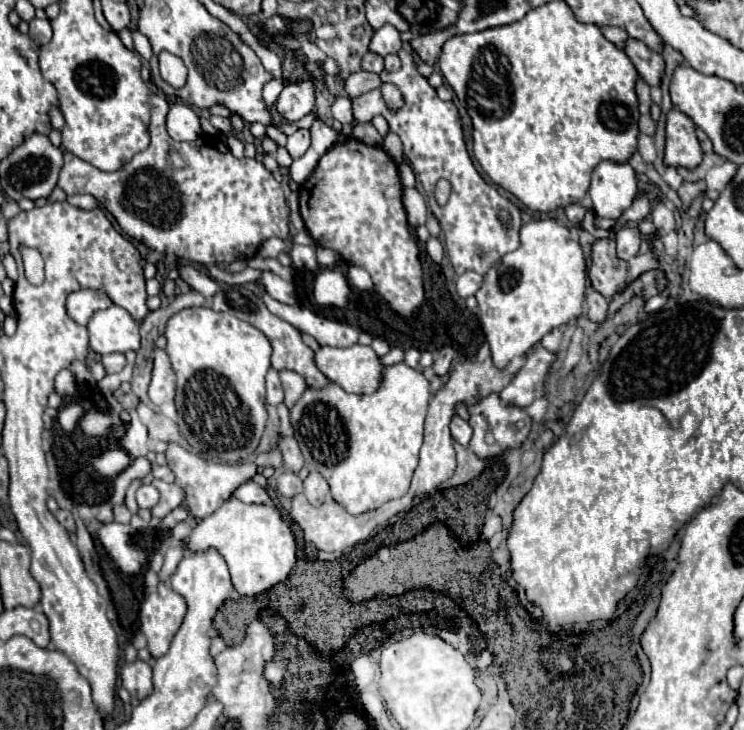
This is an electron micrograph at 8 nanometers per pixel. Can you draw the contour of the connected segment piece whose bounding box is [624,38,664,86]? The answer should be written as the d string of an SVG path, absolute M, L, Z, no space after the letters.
M632 38L626 42L624 52L628 54L632 64L640 72L640 78L648 86L660 86L660 80L664 76L664 58L660 54L648 50L648 46L644 46L644 42L636 42Z

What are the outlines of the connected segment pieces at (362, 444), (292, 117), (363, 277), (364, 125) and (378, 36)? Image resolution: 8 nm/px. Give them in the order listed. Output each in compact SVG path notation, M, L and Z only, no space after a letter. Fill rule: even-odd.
M400 362L384 368L382 386L370 396L348 394L334 382L320 390L306 388L290 410L290 422L306 466L324 476L338 504L350 514L362 514L408 492L418 466L428 402L430 384L424 374Z
M306 80L286 86L276 100L276 110L288 122L296 122L310 114L314 110L314 82Z
M350 266L346 278L348 278L350 286L356 288L358 292L368 292L368 290L372 290L372 278L370 278L370 274L368 274L364 268Z
M358 122L358 124L354 126L352 136L358 138L358 140L362 140L362 142L368 142L368 144L382 146L382 136L378 134L378 130L376 130L370 122Z
M390 24L382 26L380 30L376 30L374 36L372 36L372 42L370 42L370 50L380 54L380 56L396 54L400 48L402 48L400 32L394 26L390 26Z

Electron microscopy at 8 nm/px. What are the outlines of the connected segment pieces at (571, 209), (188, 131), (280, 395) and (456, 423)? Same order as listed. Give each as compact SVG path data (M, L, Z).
M580 202L566 206L566 218L568 218L572 224L580 224L582 218L584 218L584 212L586 212L586 208L584 208Z
M174 102L170 106L166 126L168 126L168 134L178 142L184 142L184 140L192 142L202 136L198 114L184 102Z
M270 368L268 376L266 376L266 402L270 406L278 406L282 400L284 400L284 392L282 392L282 386L280 386L278 372Z
M454 416L454 418L452 418L450 430L452 430L452 438L454 438L456 442L464 444L464 446L466 446L466 444L470 442L470 438L472 438L472 428L470 428L470 424L468 424L466 420L462 420L460 416Z

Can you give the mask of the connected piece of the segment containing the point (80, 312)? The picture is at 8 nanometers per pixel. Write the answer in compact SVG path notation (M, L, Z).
M78 290L76 294L70 294L66 302L68 316L82 326L88 324L96 310L106 310L108 306L112 306L112 300L98 290Z

